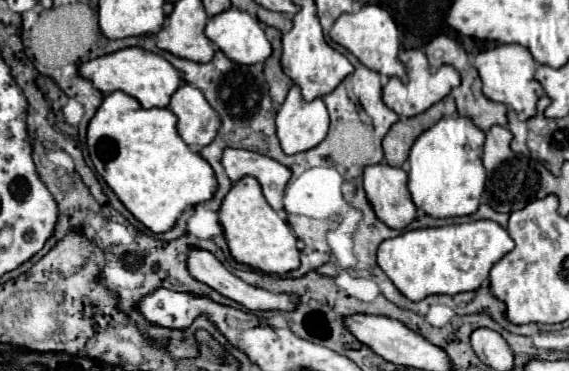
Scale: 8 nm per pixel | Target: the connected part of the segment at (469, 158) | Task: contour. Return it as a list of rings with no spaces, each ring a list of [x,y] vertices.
[[[441,118],[425,130],[409,152],[409,194],[413,204],[433,218],[455,218],[475,214],[485,188],[481,164],[485,134],[469,118]]]

